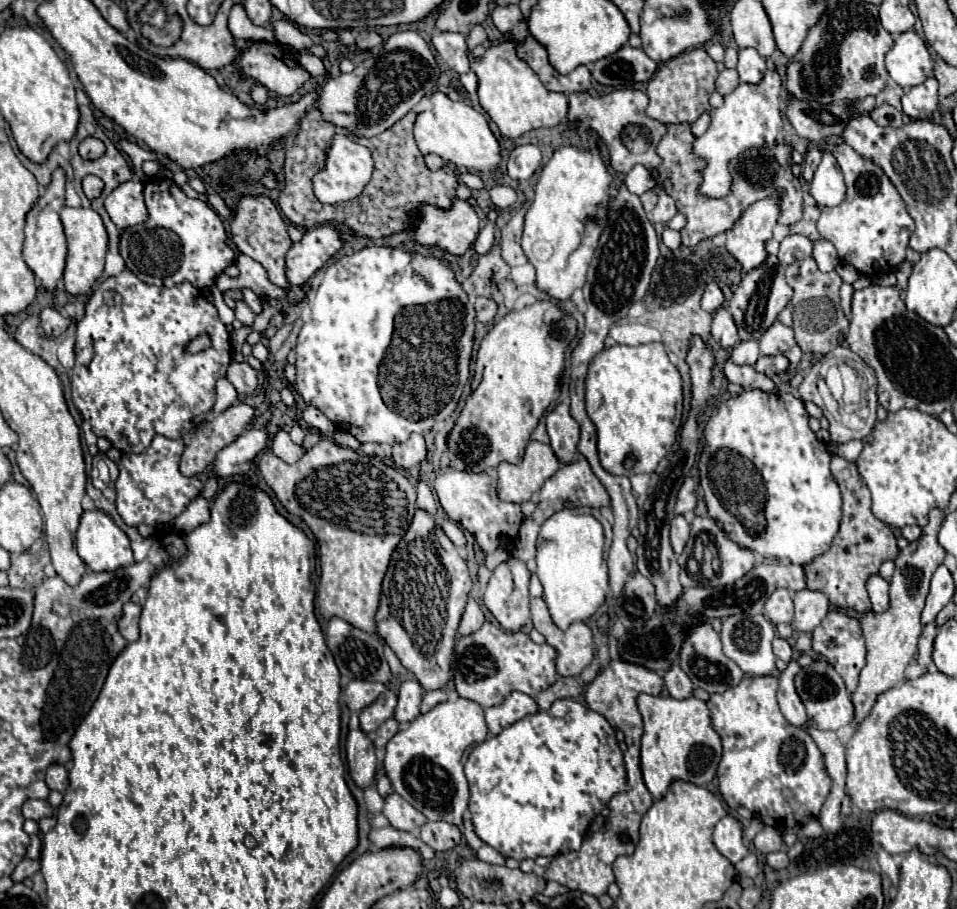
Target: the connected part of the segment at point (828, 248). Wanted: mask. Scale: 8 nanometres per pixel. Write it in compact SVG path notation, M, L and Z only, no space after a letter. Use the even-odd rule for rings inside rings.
M818 239L814 243L814 259L818 263L818 269L824 271L824 273L834 271L834 267L840 263L834 245L830 241L826 241L826 239Z

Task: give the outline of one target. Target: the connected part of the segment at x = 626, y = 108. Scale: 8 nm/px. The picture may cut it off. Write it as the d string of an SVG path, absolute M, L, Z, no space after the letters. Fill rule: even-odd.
M618 89L618 91L612 91L604 97L592 97L588 93L570 93L568 95L568 119L570 121L576 121L580 119L582 121L582 127L580 129L592 129L608 147L610 151L610 165L620 171L620 173L628 173L636 163L644 165L646 169L656 169L660 165L660 157L656 153L656 145L658 141L664 137L666 133L666 125L646 117L646 105L648 105L648 97L646 93L642 91L634 91L634 89ZM626 125L648 125L648 129L652 131L652 145L650 149L644 153L644 155L634 155L626 149L626 145L620 141L620 131L626 127Z

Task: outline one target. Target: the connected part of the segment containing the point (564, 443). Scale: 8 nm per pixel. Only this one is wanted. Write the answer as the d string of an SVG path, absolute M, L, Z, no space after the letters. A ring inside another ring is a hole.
M566 403L556 405L556 409L548 413L546 427L548 427L550 447L552 447L554 455L562 463L572 463L576 457L580 429L578 429L578 423L572 419Z

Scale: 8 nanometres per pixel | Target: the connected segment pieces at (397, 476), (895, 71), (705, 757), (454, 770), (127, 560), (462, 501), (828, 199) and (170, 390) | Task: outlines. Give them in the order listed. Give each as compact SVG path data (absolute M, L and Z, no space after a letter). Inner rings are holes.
M330 439L316 443L294 465L284 463L266 449L258 467L286 511L302 517L318 539L320 615L326 621L340 617L366 633L376 633L374 615L380 603L382 579L392 551L408 531L416 511L412 483L378 457L340 447Z
M914 31L898 35L892 49L886 53L886 71L902 89L922 85L932 77L932 59L926 43Z
M640 695L638 697L638 709L644 719L644 735L642 735L642 775L648 791L654 795L654 799L662 799L674 781L686 781L698 787L706 787L718 769L718 763L722 759L722 741L720 735L712 727L712 717L704 701L696 697L688 699L674 699L674 697L652 697L652 695Z
M454 699L444 701L436 705L426 715L416 717L406 729L398 731L390 743L386 745L386 757L384 767L388 777L392 779L392 787L396 793L400 793L410 805L414 805L418 811L426 815L430 821L448 821L454 825L462 825L462 813L468 809L468 781L464 777L464 751L470 753L470 749L478 743L482 743L488 737L488 727L484 721L484 709L470 701L470 699Z
M102 511L82 515L82 561L92 573L116 571L134 563L130 539Z
M440 467L434 477L434 489L448 517L458 521L466 531L470 531L486 555L498 549L502 543L508 543L506 535L510 535L510 545L516 541L524 515L520 511L520 505L504 503L498 499L496 481L490 475L456 471L454 467Z
M832 153L822 155L822 163L816 169L814 181L810 185L810 193L816 199L818 207L834 207L844 201L846 185Z
M124 269L118 277L114 275L114 277L108 277L106 281L102 281L100 287L94 291L92 299L90 299L88 305L86 305L86 315L84 315L84 319L78 323L78 327L86 327L86 325L92 327L90 337L92 337L92 351L94 351L94 355L92 355L92 361L90 361L86 367L84 367L84 365L76 365L76 367L74 367L74 375L72 375L72 399L74 399L76 407L78 407L78 411L82 413L82 417L92 425L92 431L94 431L96 437L106 437L106 439L108 439L114 447L118 447L122 453L142 453L144 449L150 447L154 435L164 435L164 437L174 439L174 437L182 437L186 431L194 431L194 425L190 423L190 419L212 409L214 399L216 399L216 389L214 389L214 387L216 387L216 381L226 373L228 363L232 361L232 347L230 347L230 335L228 335L226 327L224 327L224 323L218 319L216 307L214 307L212 303L208 303L208 299L206 299L196 287L192 287L190 283L180 283L180 285L174 285L174 287L170 287L170 289L168 289L168 287L154 287L154 285L142 283L134 273L130 273L128 269ZM200 333L208 333L208 335L210 335L212 347L206 349L206 351L200 351L200 353L196 353L196 355L186 353L186 351L184 351L184 345L186 345L190 339L198 337Z

